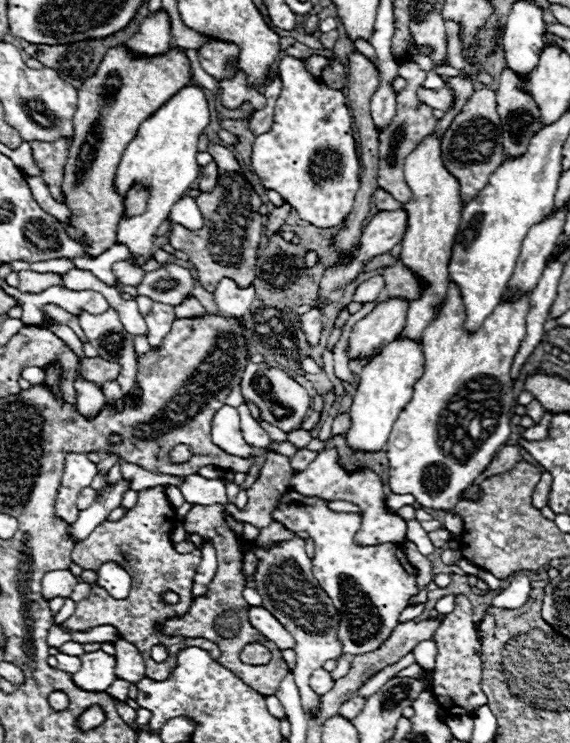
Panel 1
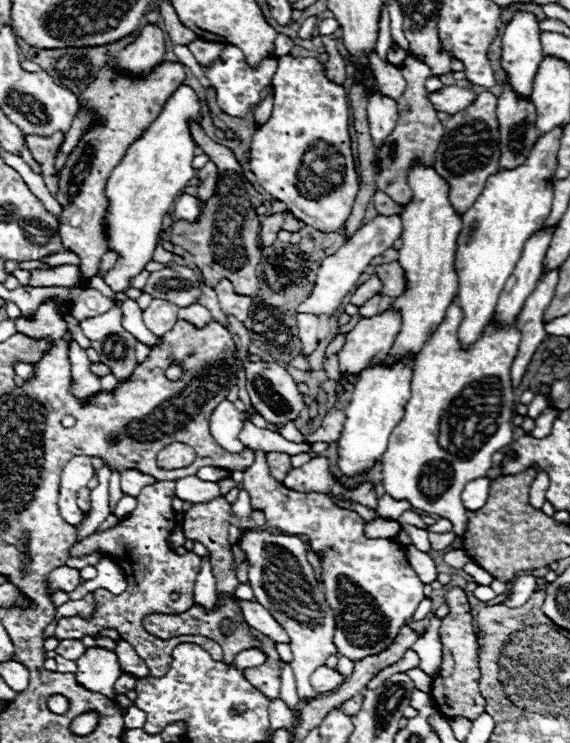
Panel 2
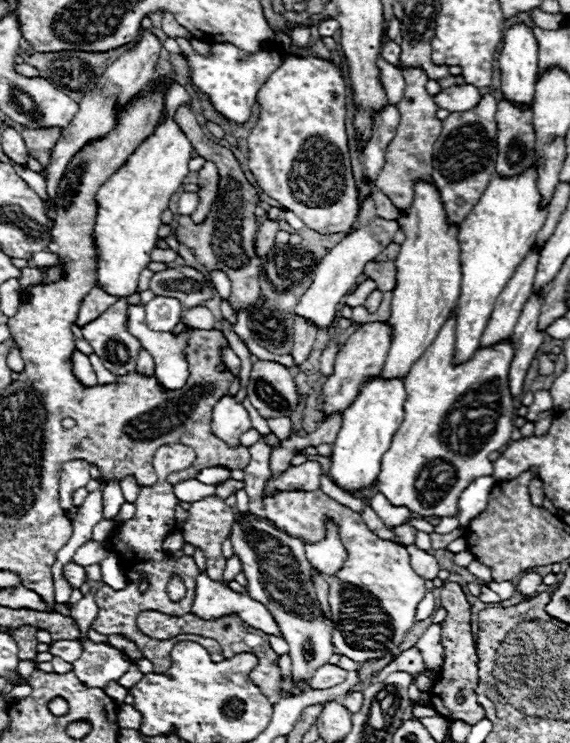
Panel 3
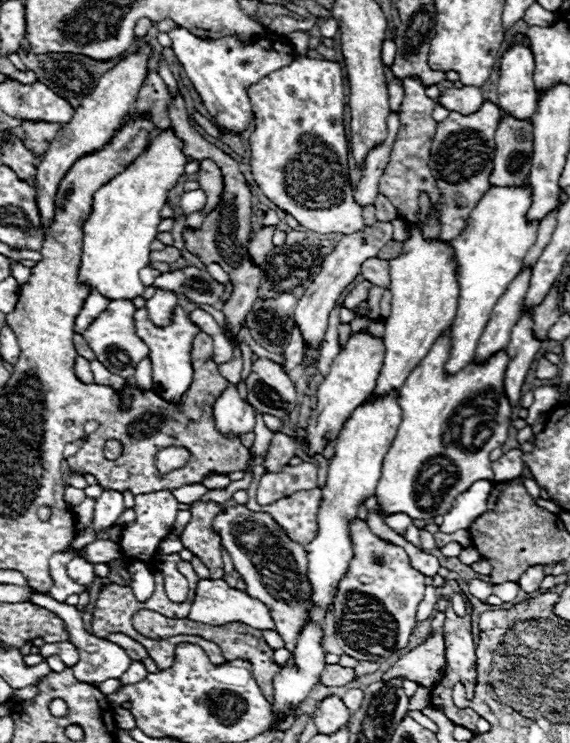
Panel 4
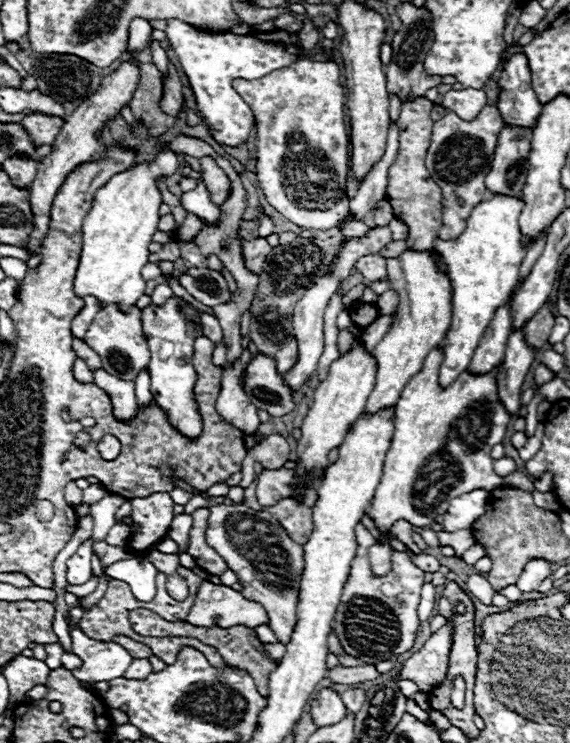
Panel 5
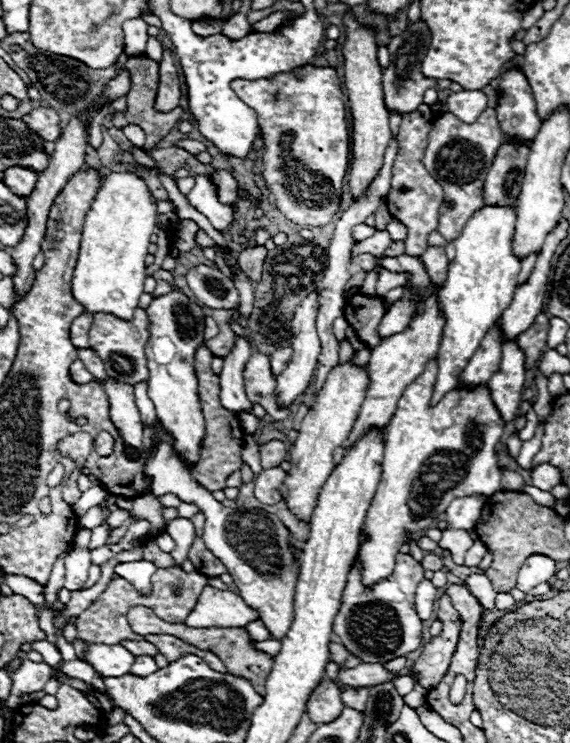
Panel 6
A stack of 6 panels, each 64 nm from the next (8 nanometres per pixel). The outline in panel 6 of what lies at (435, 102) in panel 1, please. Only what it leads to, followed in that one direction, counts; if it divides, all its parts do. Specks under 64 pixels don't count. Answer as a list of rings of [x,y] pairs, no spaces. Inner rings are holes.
[[[482,90],[452,92],[446,98],[446,110],[454,112],[454,116],[462,122],[476,122],[478,116],[486,110],[486,94]]]

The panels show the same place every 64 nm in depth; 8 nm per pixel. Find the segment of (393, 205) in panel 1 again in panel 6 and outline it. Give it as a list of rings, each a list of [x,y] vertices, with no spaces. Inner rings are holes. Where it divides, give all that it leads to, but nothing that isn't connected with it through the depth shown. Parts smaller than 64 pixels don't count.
[[[382,204],[376,212],[374,212],[374,216],[376,216],[376,230],[386,230],[386,224],[392,220],[392,214],[388,212],[388,206],[386,204]]]

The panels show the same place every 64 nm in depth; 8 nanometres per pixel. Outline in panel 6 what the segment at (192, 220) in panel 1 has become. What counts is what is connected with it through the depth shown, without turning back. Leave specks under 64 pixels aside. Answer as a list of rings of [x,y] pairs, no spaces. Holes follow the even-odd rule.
[[[198,174],[198,176],[194,176],[194,180],[196,180],[196,186],[192,188],[192,192],[186,198],[190,200],[190,204],[194,208],[198,208],[198,212],[202,212],[210,220],[210,224],[218,232],[224,232],[230,226],[230,222],[234,220],[232,206],[222,204],[218,200],[218,190],[208,174]]]

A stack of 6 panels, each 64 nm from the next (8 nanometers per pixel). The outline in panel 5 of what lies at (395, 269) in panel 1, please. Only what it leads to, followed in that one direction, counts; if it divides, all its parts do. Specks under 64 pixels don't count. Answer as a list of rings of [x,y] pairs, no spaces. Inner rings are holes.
[[[370,254],[366,258],[360,258],[356,262],[356,268],[358,272],[362,272],[362,276],[370,282],[374,280],[380,280],[386,276],[386,258],[378,256],[378,254]]]

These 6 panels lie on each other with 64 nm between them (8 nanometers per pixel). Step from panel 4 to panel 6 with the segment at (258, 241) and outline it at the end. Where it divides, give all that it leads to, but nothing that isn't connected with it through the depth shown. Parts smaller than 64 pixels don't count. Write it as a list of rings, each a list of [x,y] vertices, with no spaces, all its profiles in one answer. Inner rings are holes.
[[[254,246],[254,248],[246,248],[238,254],[238,268],[252,280],[258,282],[262,276],[262,264],[266,258],[266,248],[264,246]]]

